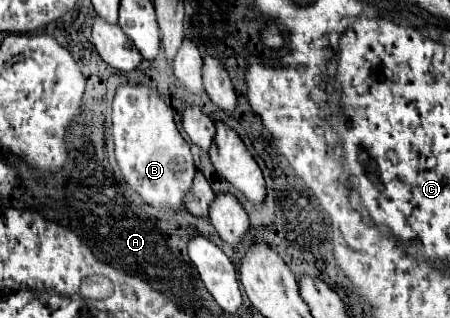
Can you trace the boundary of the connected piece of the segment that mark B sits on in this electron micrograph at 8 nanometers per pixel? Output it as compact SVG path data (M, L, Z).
M131 83L117 87L113 99L113 137L121 173L143 201L161 209L177 209L185 205L195 165L189 143L183 139L173 121L173 109L161 99L157 89Z

